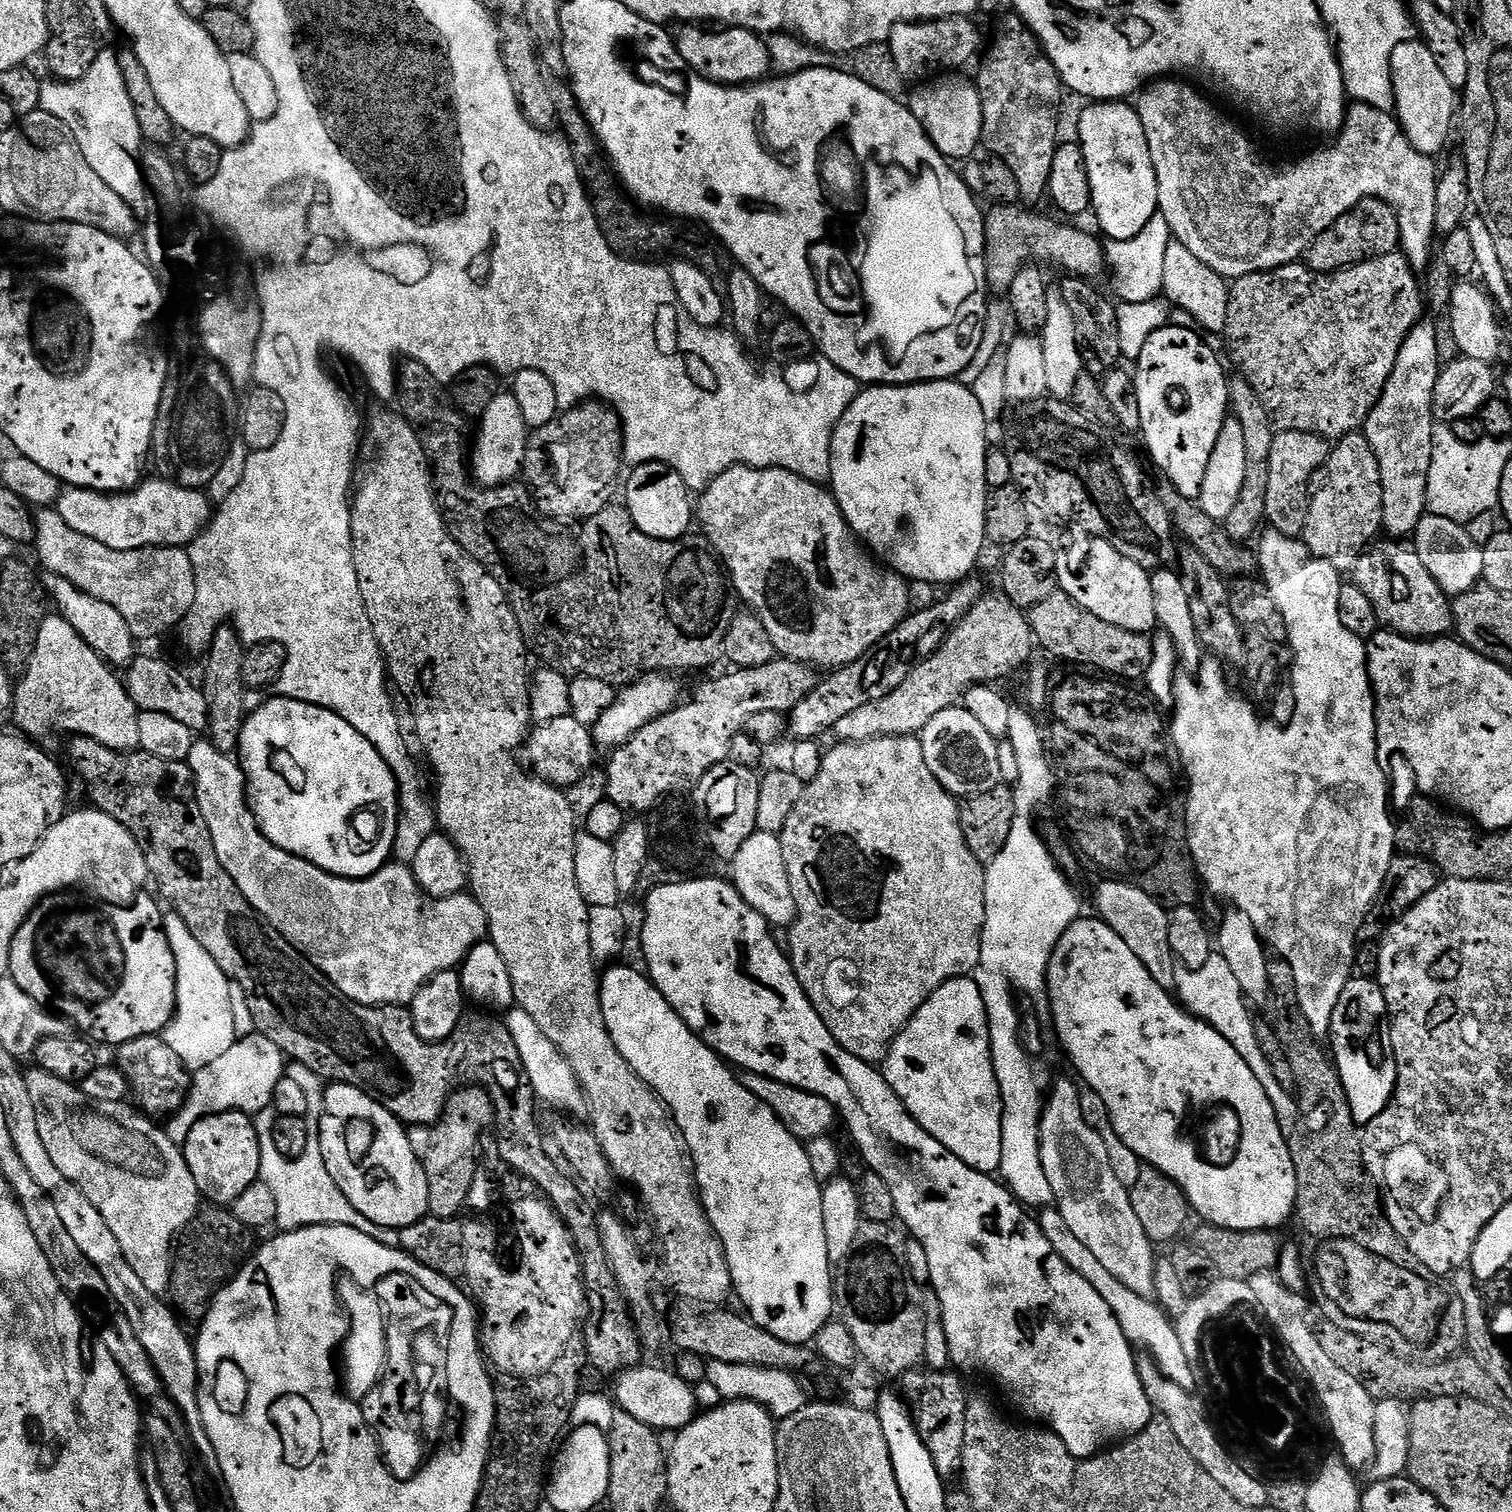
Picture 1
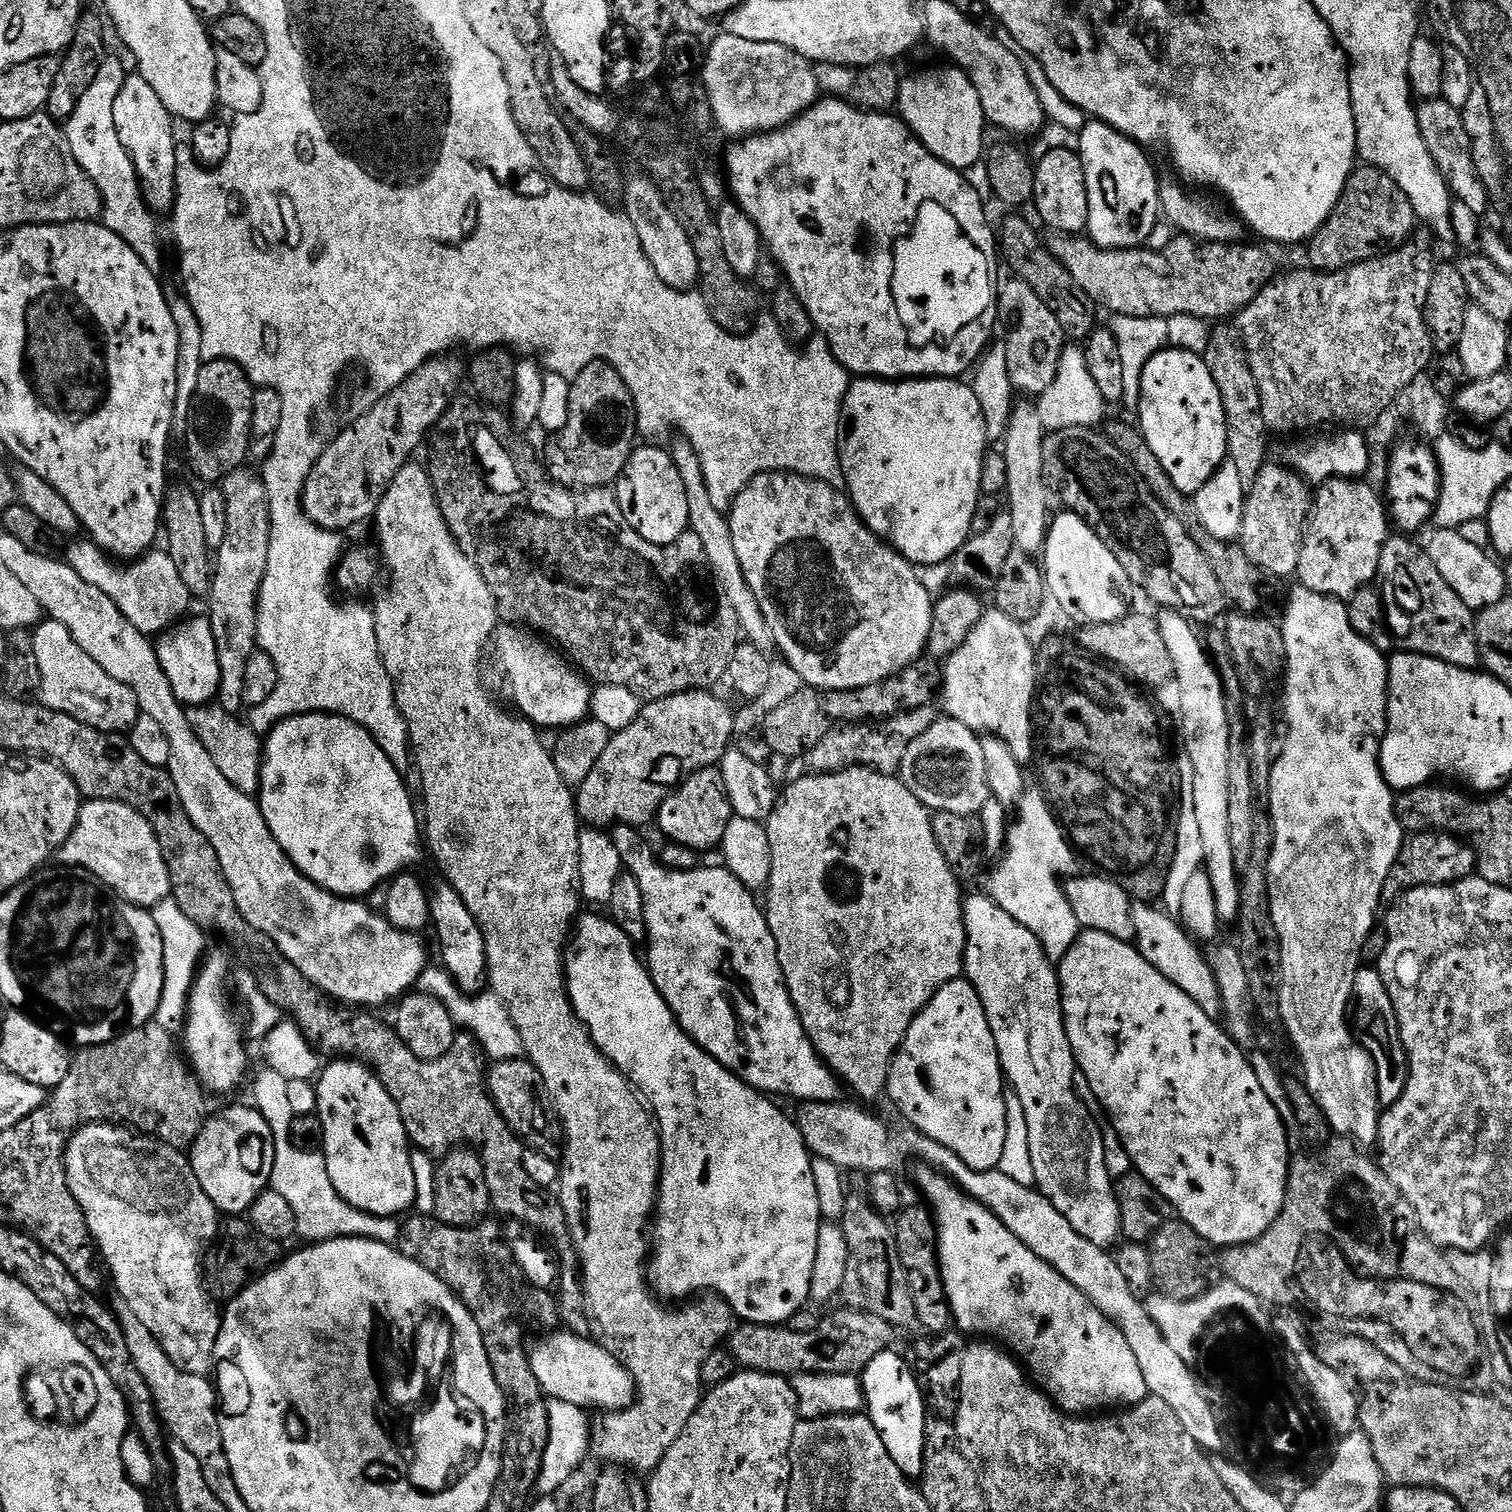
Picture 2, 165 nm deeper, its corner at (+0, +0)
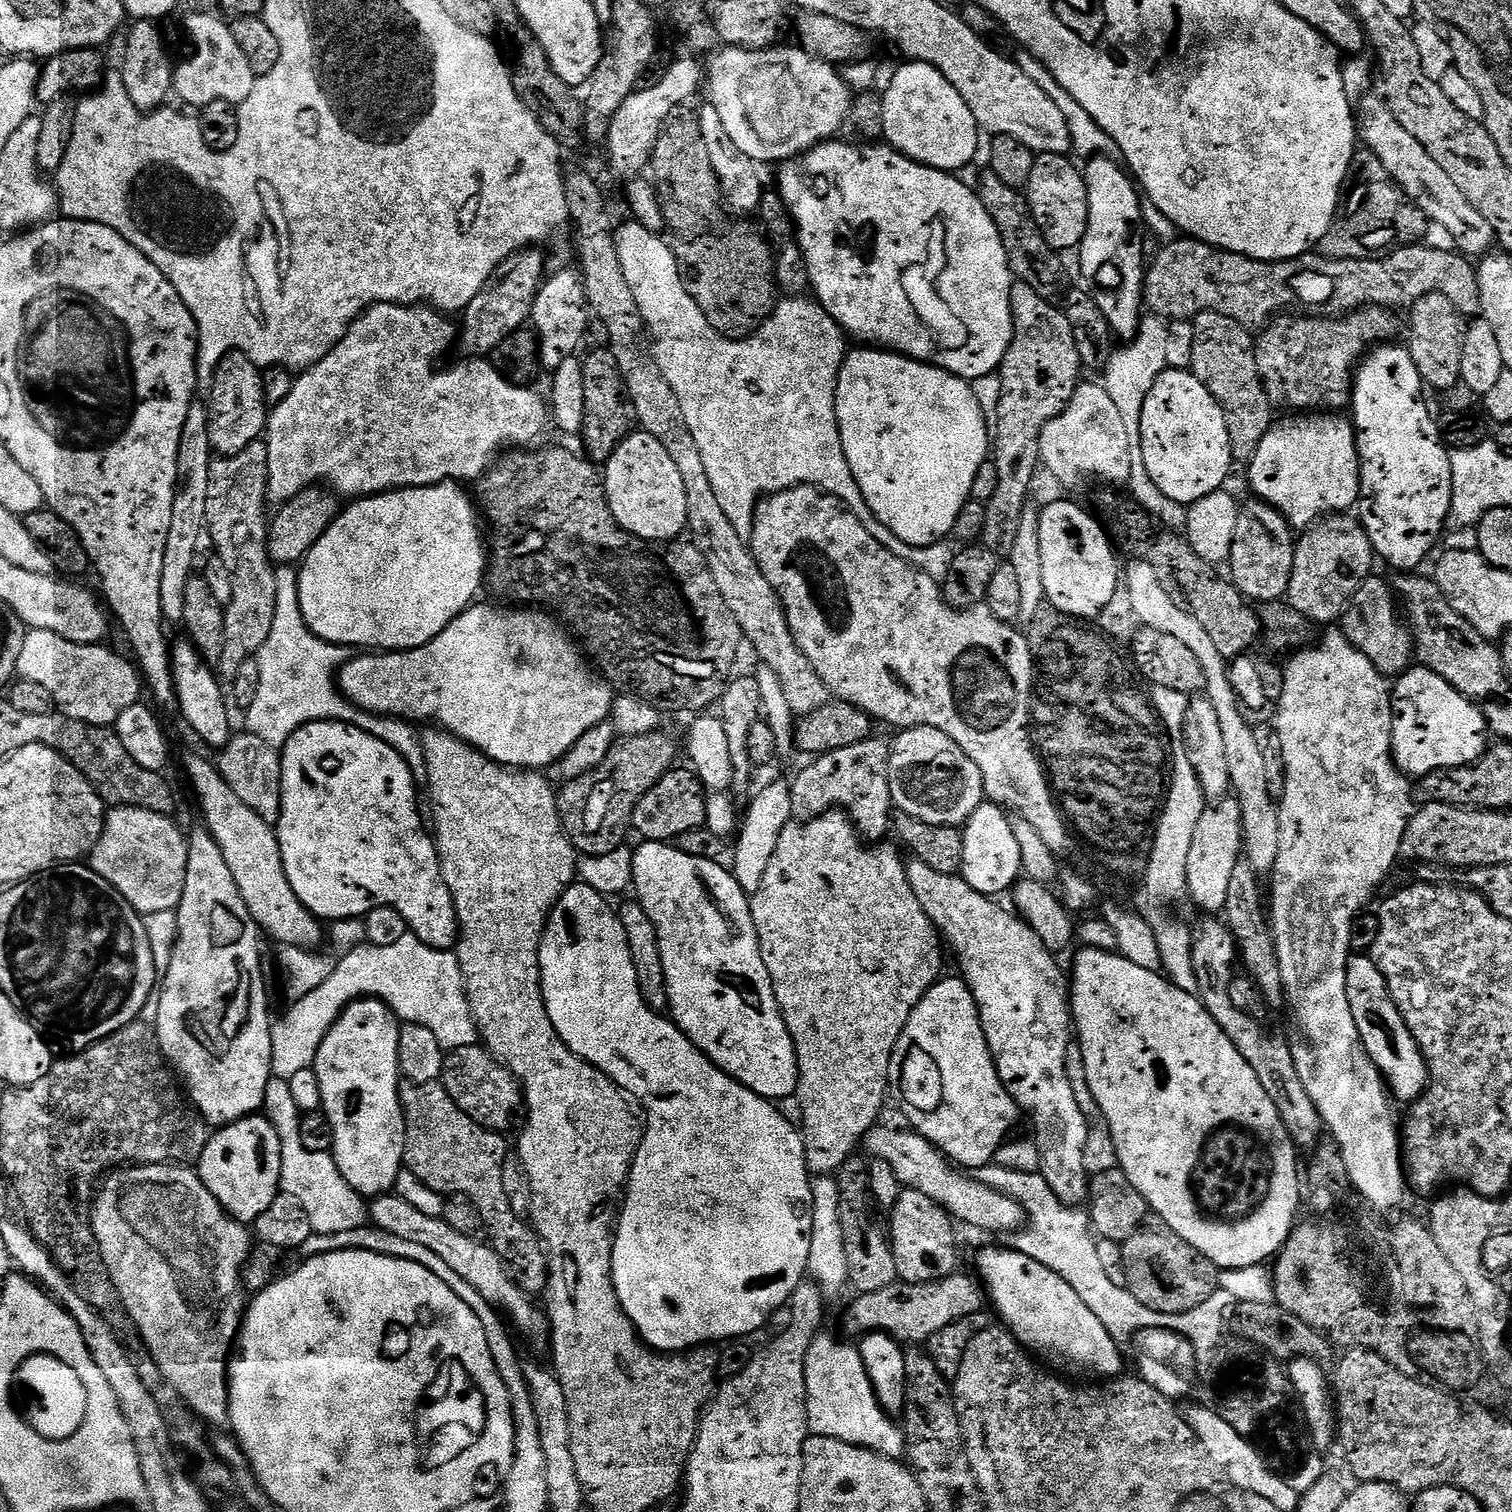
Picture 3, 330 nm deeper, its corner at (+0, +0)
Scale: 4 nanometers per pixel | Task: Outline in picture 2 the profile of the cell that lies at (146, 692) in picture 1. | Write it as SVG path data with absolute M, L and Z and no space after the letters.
M216 702L189 707L187 713L190 726L198 734L198 742L202 742L202 746L206 746L206 754L214 758L214 766L218 766L218 770L222 770L224 777L230 778L242 794L255 797L260 791L264 746L262 737L255 732L251 723L243 724L239 715L228 712Z

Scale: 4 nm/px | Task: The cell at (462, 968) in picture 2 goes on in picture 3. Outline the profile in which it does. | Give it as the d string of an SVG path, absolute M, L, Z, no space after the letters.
M316 720L313 724L302 726L285 742L280 752L282 762L282 792L283 810L280 812L280 822L275 825L276 837L280 843L282 854L282 866L286 870L286 878L298 894L302 906L312 913L321 922L337 922L339 920L352 920L356 917L364 918L375 908L396 908L402 918L406 918L408 931L416 936L426 946L431 948L455 949L460 938L460 920L456 917L454 898L444 881L444 875L440 869L440 855L436 853L435 839L424 829L424 820L420 817L420 804L416 801L418 785L410 766L386 742L374 738L366 730L356 728L352 724L346 724L342 720Z

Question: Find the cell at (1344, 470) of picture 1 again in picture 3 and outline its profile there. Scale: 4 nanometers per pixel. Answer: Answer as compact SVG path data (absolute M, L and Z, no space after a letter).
M1333 514L1321 519L1296 541L1294 570L1290 574L1286 603L1316 626L1331 620L1339 621L1362 582L1374 572L1370 538L1359 519L1352 517L1351 520L1350 517Z

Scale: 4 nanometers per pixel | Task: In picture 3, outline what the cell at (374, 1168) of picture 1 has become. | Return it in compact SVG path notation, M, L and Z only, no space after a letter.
M356 1000L336 1019L336 1025L326 1034L316 1055L314 1067L324 1098L322 1111L330 1118L330 1126L334 1126L331 1155L336 1157L342 1178L346 1178L352 1189L365 1198L391 1193L405 1167L406 1122L404 1105L400 1102L402 1077L398 1054L401 1027L401 1021L381 1000Z

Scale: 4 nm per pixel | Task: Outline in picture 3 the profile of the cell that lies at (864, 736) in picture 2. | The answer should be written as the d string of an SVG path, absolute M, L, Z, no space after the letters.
M873 738L866 742L858 742L854 746L842 746L842 750L825 752L817 755L813 764L808 764L796 776L796 781L791 781L790 806L792 815L797 821L807 822L817 820L833 810L843 810L848 813L856 825L857 832L868 842L880 842L890 832L890 817L894 812L892 795L890 794L890 758L892 750L889 741Z

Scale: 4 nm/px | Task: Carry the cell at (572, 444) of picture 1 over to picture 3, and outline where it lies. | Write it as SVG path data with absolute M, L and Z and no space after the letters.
M601 346L597 352L590 353L586 358L583 357L582 363L586 382L586 414L582 439L588 447L587 455L593 461L604 462L637 427L636 410L632 401L628 399L628 390L611 350Z

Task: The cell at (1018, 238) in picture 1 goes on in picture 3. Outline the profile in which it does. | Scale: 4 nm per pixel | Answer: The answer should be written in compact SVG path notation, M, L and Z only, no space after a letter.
M1177 238L1151 257L1144 277L1144 303L1157 317L1172 322L1191 321L1203 312L1226 314L1226 318L1234 318L1238 326L1253 334L1267 328L1275 317L1295 309L1292 308L1295 304L1301 304L1304 310L1320 310L1316 308L1332 300L1331 315L1339 318L1369 306L1408 310L1431 292L1446 294L1450 302L1460 307L1465 318L1476 318L1484 310L1476 269L1477 265L1459 251L1434 250L1423 242L1411 244L1409 248L1397 248L1395 252L1374 260L1328 260L1319 254L1296 256L1293 260L1255 260L1215 248L1201 240Z

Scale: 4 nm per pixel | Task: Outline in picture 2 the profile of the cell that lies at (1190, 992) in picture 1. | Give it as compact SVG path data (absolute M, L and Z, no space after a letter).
M1136 902L1132 905L1132 917L1136 923L1134 943L1139 948L1142 958L1146 958L1146 962L1150 962L1154 970L1170 978L1170 982L1174 982L1178 990L1190 994L1190 998L1194 998L1194 1002L1198 1002L1198 1006L1202 1006L1202 1010L1206 1010L1208 1016L1219 1017L1222 1012L1220 987L1208 964L1207 955L1196 949L1199 948L1197 943L1184 931L1175 915L1157 908L1144 902Z

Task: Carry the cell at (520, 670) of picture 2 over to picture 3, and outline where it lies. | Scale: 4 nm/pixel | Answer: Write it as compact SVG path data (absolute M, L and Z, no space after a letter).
M479 604L467 608L454 622L450 622L450 626L446 630L442 630L442 634L438 634L438 638L434 638L426 646L407 650L388 650L383 654L360 654L357 655L360 656L357 660L355 658L349 659L338 672L339 691L344 699L350 701L355 708L373 716L395 716L409 722L432 720L428 722L451 732L452 735L466 741L469 746L477 748L481 754L489 756L491 760L504 765L505 768L548 770L544 768L550 767L551 764L552 767L559 765L561 758L588 730L605 723L611 717L614 689L585 659L582 655L581 645L573 639L569 629L555 615L544 610L525 610L520 606L495 608L492 604Z

